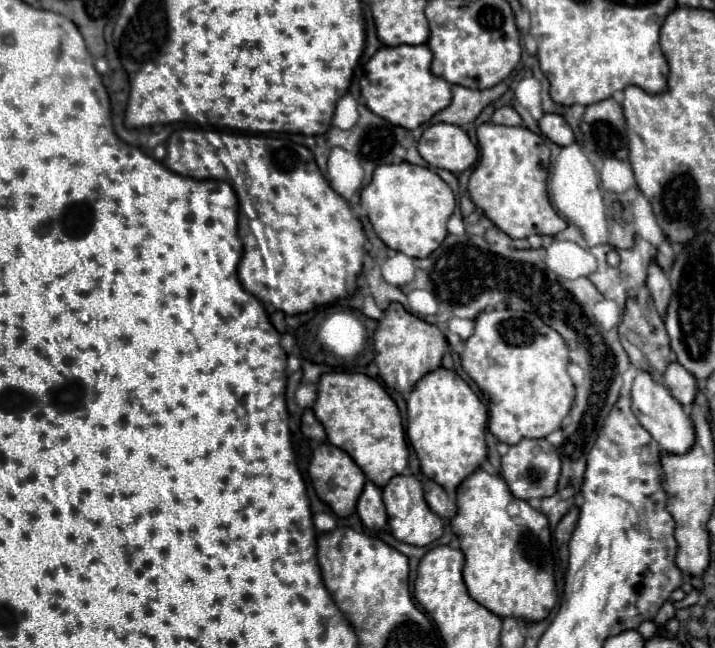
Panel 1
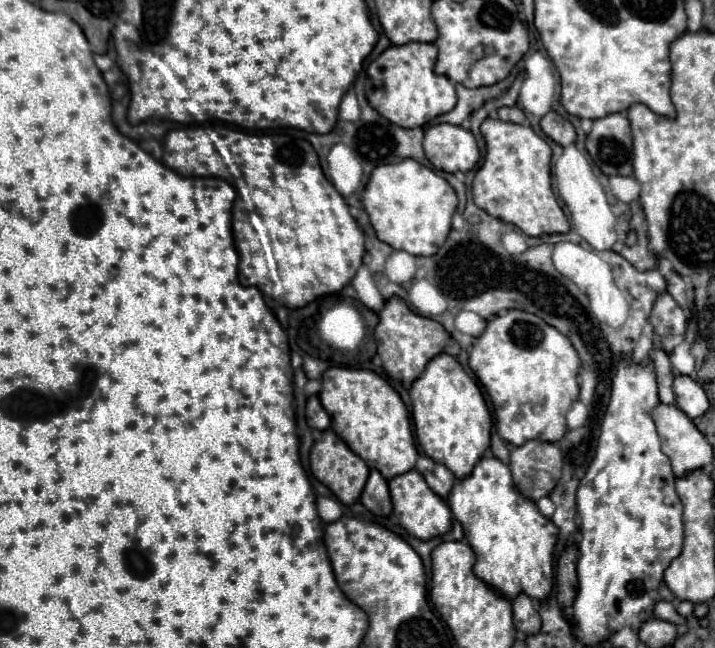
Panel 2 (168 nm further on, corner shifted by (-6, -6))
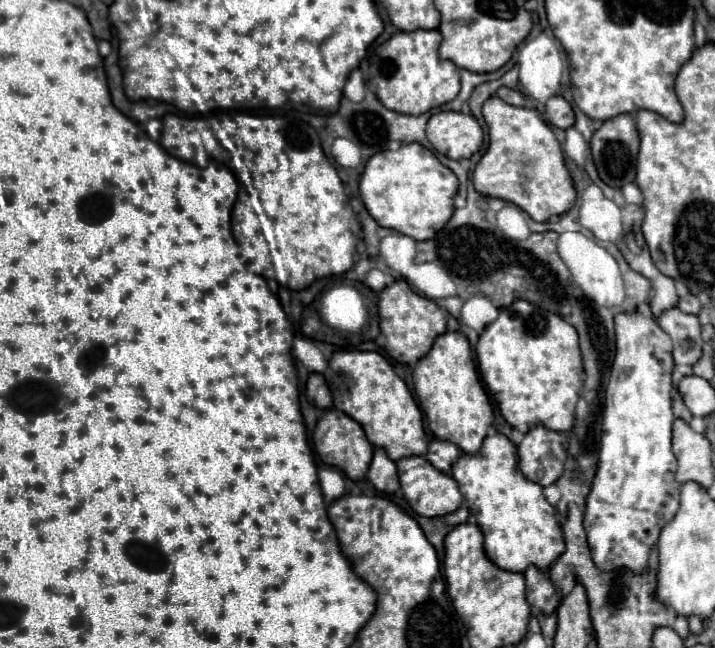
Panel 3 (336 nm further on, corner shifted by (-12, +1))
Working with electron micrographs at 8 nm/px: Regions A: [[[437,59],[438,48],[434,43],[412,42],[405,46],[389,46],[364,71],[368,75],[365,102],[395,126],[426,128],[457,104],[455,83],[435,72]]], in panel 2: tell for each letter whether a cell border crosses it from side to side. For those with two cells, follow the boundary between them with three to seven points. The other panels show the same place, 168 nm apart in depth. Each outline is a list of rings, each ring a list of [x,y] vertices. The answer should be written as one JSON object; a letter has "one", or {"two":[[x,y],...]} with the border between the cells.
{"A":"one"}

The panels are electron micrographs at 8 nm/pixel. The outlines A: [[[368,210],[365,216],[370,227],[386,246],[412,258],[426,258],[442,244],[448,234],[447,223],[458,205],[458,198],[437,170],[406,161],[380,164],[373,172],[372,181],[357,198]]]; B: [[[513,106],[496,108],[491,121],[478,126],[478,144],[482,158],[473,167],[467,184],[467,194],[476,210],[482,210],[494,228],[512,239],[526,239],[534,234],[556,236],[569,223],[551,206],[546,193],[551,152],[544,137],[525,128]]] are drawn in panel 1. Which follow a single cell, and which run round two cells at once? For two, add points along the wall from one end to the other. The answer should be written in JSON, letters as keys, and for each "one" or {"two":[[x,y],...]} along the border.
{"A":"one","B":{"two":[[490,121],[503,125],[521,125]]}}

